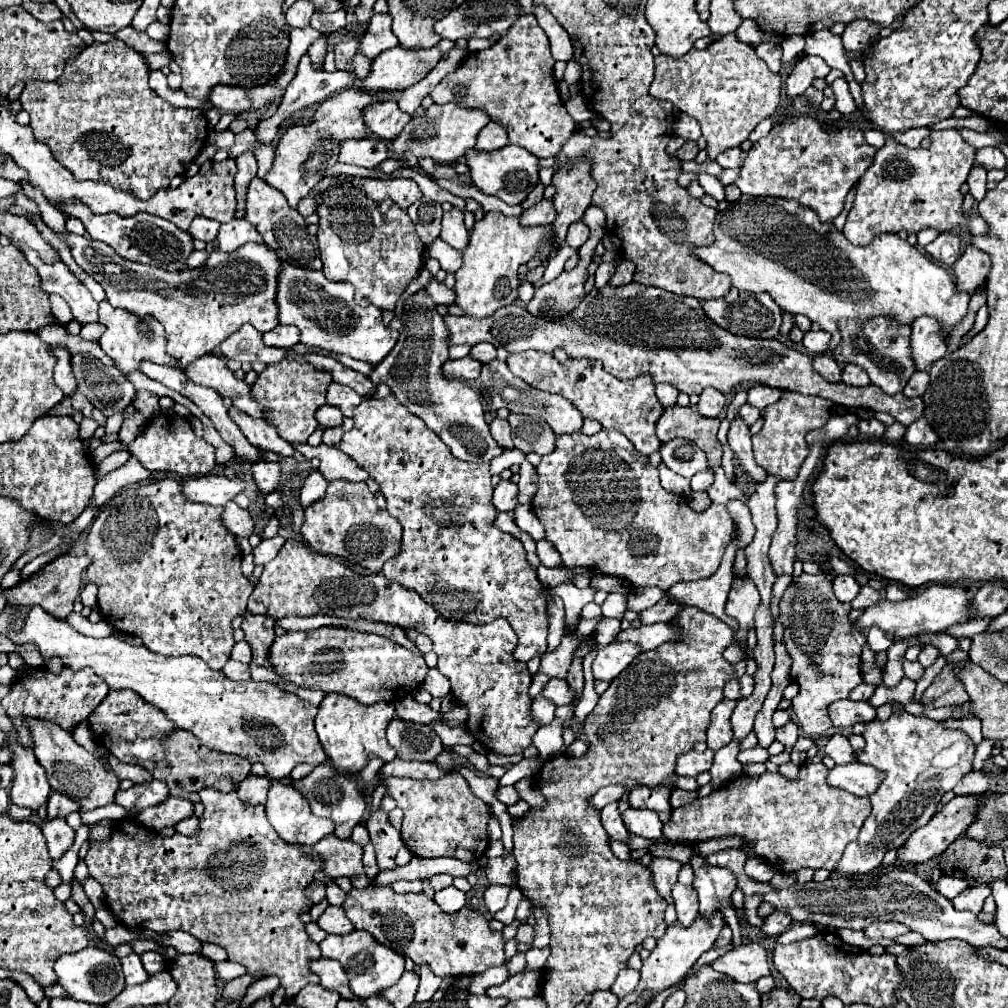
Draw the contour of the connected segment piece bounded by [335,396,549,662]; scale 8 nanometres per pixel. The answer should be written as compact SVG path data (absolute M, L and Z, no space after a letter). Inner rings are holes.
M395 396L383 400L363 398L363 402L353 412L353 420L353 430L343 434L335 448L353 458L357 466L379 484L379 490L387 500L389 514L395 516L403 526L401 552L387 560L383 566L385 578L415 590L423 600L427 600L427 604L431 604L449 620L487 624L499 616L507 618L519 636L519 644L513 652L515 660L519 662L529 662L535 654L545 654L549 630L549 588L539 582L535 568L527 562L523 544L517 538L497 530L493 524L499 512L491 502L493 486L489 464L471 464L455 458L451 450L439 440L439 436L435 436L435 432L431 432L423 420L411 416L407 408L395 400ZM457 610L471 612L461 616Z

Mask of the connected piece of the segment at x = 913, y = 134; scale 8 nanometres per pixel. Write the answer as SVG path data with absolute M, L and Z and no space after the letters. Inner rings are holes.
M911 128L907 132L895 132L889 138L893 138L897 144L903 144L907 148L921 148L921 140L925 136L929 136L929 130L927 128L915 128L915 130Z

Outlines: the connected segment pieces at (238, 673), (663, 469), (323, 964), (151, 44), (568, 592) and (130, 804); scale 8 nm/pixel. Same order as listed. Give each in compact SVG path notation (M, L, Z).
M229 660L225 666L223 666L223 674L229 678L229 680L235 680L235 682L243 682L243 680L249 680L251 674L249 674L249 666L247 664L241 664L237 660Z
M663 462L659 464L659 472L661 472L661 484L663 484L669 492L675 492L675 494L681 494L681 496L687 496L687 494L691 492L689 480L683 478L683 476L677 476L675 472L671 472Z
M319 958L319 960L311 960L309 968L311 968L311 972L315 972L321 978L323 988L337 990L341 994L341 998L355 998L355 996L351 996L351 990L347 988L347 974L343 972L339 962Z
M125 28L123 32L117 34L125 44L129 44L131 48L135 48L139 54L143 56L149 56L149 54L155 54L155 52L163 52L165 50L165 44L163 42L157 42L157 40L151 40L147 36L147 32L139 32L135 28Z
M563 582L563 584L555 586L555 594L563 600L565 612L567 612L565 622L567 624L577 624L581 608L593 600L595 590L593 588L583 588L581 590L573 582Z
M151 780L145 784L135 784L129 790L119 790L115 802L121 804L129 812L141 812L149 806L155 806L163 800L167 800L169 790L163 780Z

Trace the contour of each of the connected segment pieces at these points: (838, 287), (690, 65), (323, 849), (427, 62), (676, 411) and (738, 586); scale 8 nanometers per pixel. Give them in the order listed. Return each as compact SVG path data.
M741 196L737 202L731 202L727 210L723 212L717 212L717 218L715 218L715 242L711 246L693 246L691 254L695 258L699 258L701 262L707 262L713 270L717 272L725 272L731 276L731 282L733 286L737 286L739 290L749 290L749 292L767 292L785 312L791 312L791 314L805 314L811 322L817 322L823 330L831 332L833 338L829 342L829 350L837 348L839 346L839 330L837 330L837 318L861 318L861 320L867 320L871 316L881 316L881 314L889 314L889 316L895 316L895 320L899 320L901 324L911 324L915 318L927 314L927 316L935 316L939 320L939 324L943 326L943 334L947 336L961 320L963 316L967 314L967 306L969 306L969 296L963 294L963 292L957 292L955 290L955 284L953 280L949 278L947 270L933 264L931 258L927 258L925 254L921 254L915 246L911 246L907 240L901 240L897 234L879 234L873 238L873 242L869 242L867 246L853 246L845 234L841 230L837 230L833 226L833 222L821 222L819 216L803 206L801 210L801 204L797 204L795 200L785 200L785 198L769 198L769 196Z
M727 34L703 50L691 48L681 58L659 54L649 94L657 100L669 100L681 112L693 116L701 124L709 158L715 160L719 152L747 140L755 126L775 112L781 100L781 76L763 64L755 48Z
M327 836L315 846L299 846L301 850L317 850L325 860L325 872L333 878L349 876L353 888L367 888L371 880L363 872L361 864L361 846L351 840L339 840L337 836Z
M391 48L381 52L373 64L369 76L361 82L361 88L373 92L401 92L417 82L421 82L441 60L441 50L433 48Z
M671 406L663 412L657 424L657 436L661 442L669 442L673 438L685 438L695 442L709 458L711 468L721 464L721 444L717 440L719 418L705 418L693 408Z
M735 576L729 598L727 598L725 614L739 622L739 630L735 632L735 644L743 650L743 660L747 660L747 644L745 644L747 632L755 626L753 616L755 616L759 602L761 602L759 592L757 592L755 584L751 582L751 578Z

